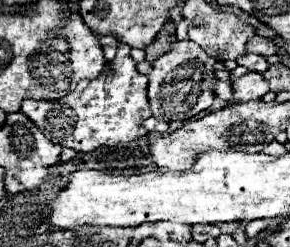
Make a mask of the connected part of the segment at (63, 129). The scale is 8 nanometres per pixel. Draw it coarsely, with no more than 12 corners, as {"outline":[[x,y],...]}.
{"outline":[[120,43],[100,77],[22,111],[88,153],[148,133],[148,77]]}

